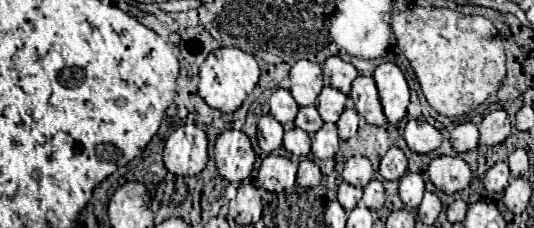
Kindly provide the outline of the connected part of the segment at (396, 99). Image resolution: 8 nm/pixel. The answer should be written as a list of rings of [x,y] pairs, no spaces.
[[[381,63],[373,71],[373,79],[379,91],[379,99],[389,123],[397,123],[407,115],[409,87],[395,63]]]

